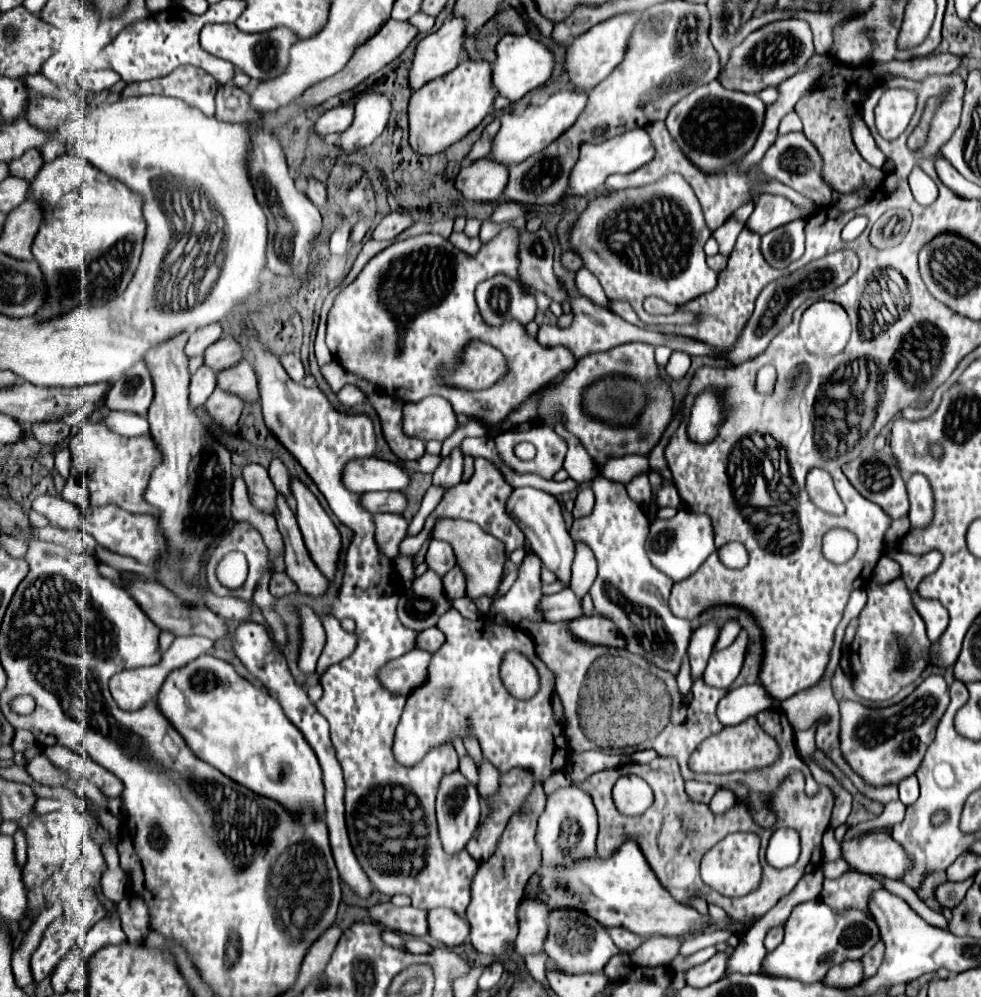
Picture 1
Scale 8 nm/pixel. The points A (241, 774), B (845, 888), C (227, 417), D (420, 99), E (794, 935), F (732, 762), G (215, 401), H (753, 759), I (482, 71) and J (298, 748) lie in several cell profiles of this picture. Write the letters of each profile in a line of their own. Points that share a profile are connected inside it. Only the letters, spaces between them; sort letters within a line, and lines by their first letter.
A J
B
C G
D I
E
F H

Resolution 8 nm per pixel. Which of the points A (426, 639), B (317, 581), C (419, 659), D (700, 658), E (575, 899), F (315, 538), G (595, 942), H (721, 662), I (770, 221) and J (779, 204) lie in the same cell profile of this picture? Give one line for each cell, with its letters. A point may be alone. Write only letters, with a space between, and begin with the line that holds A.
A
B
C
D
E
F
G
H
I J

